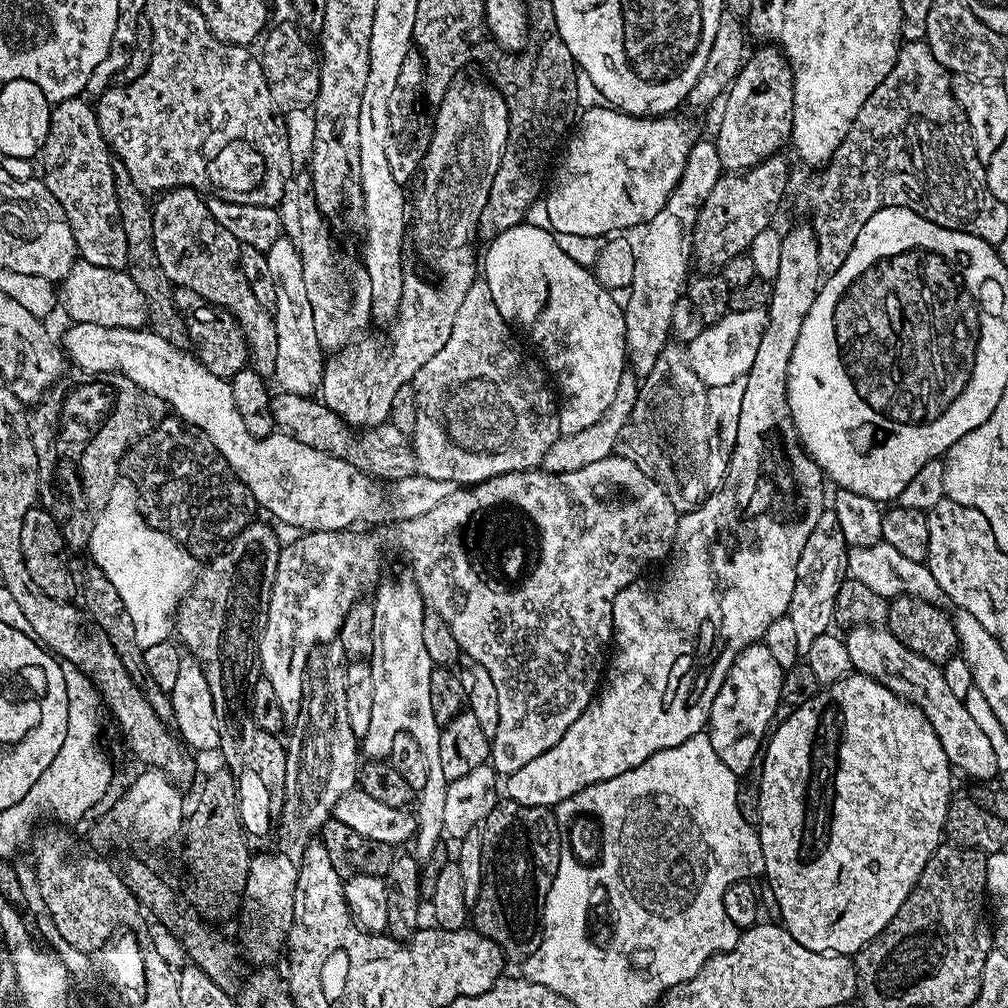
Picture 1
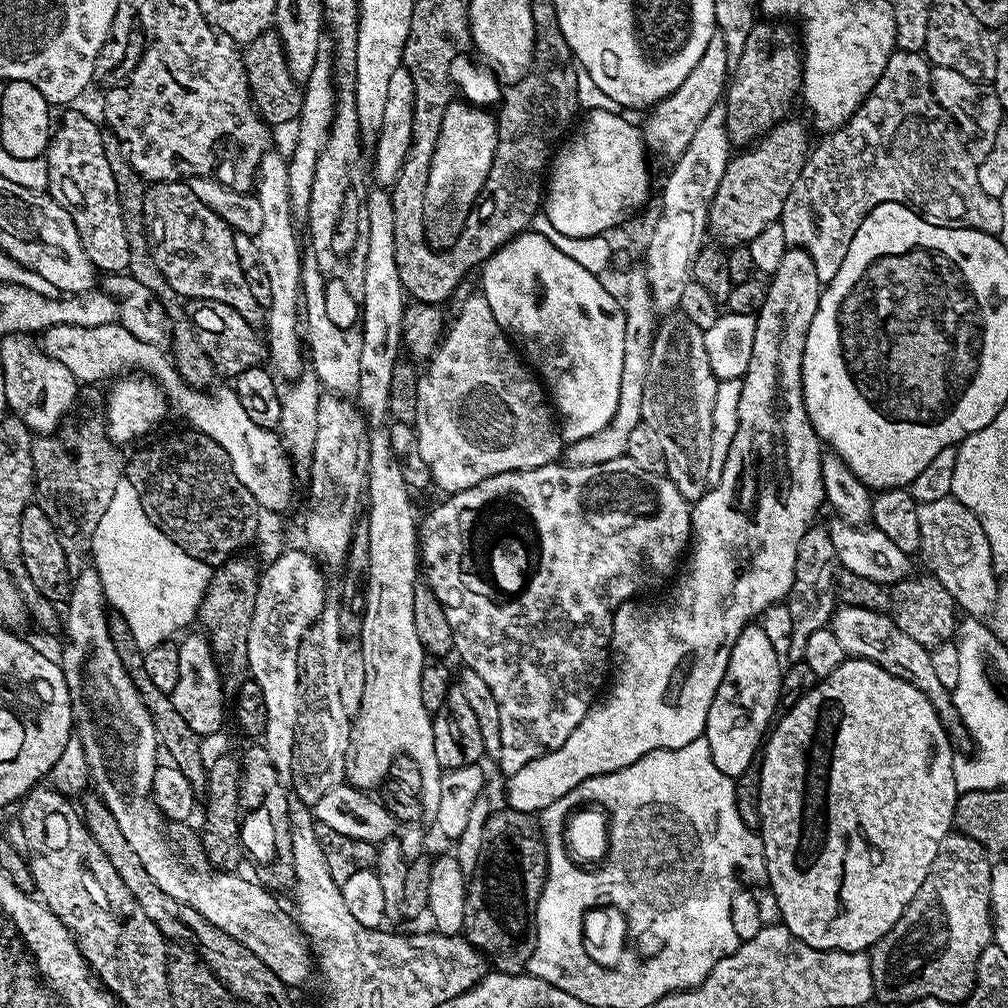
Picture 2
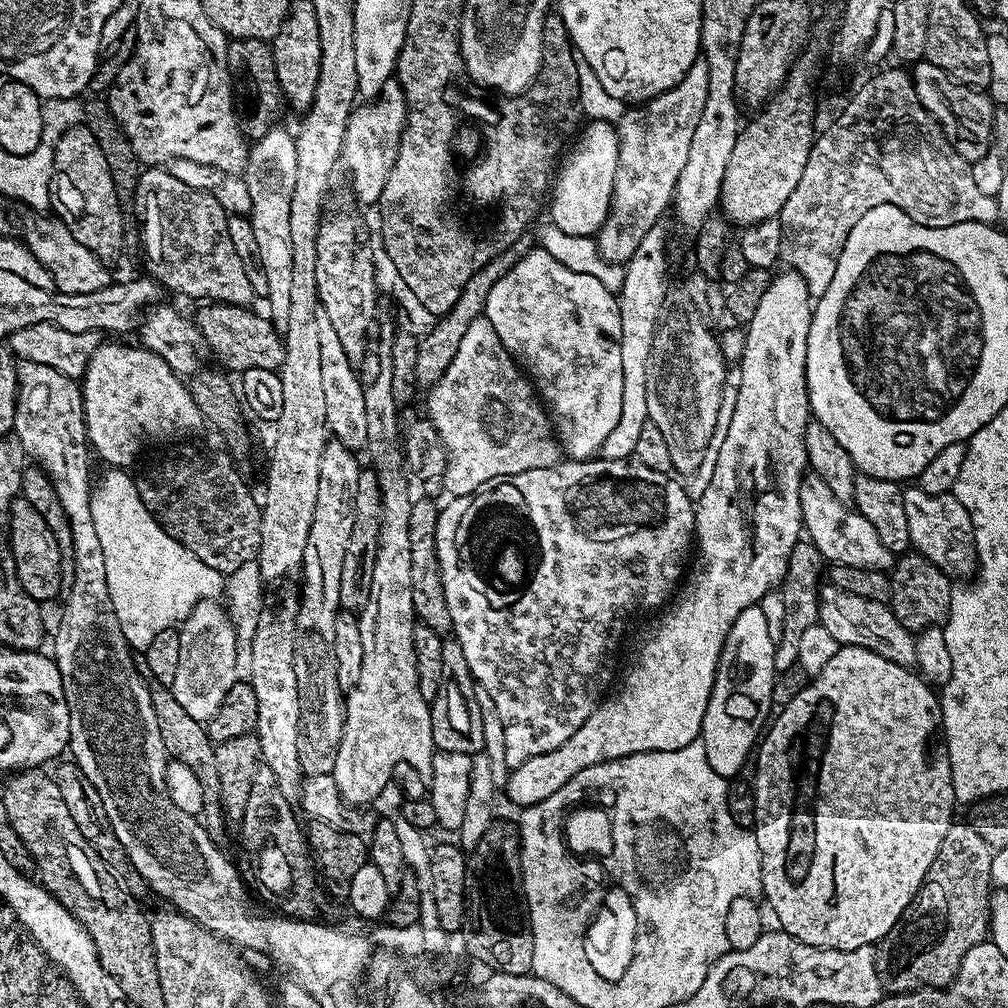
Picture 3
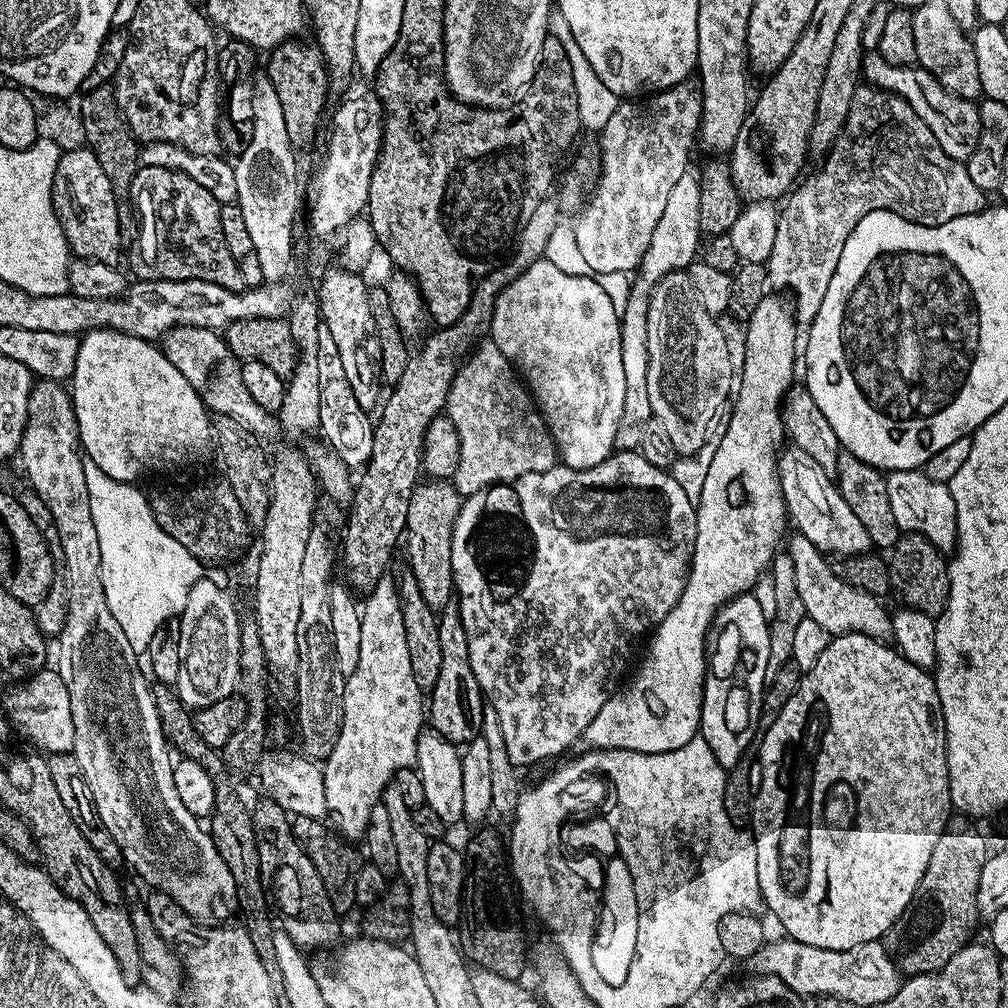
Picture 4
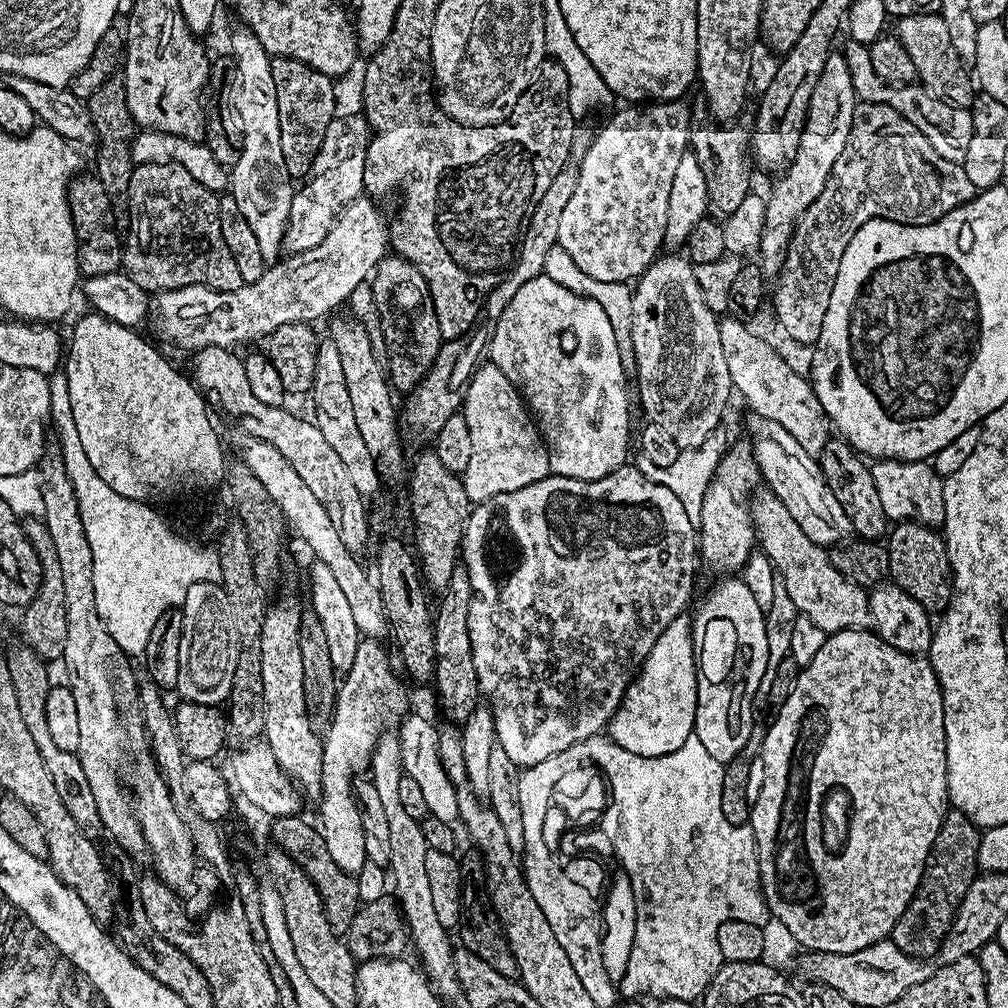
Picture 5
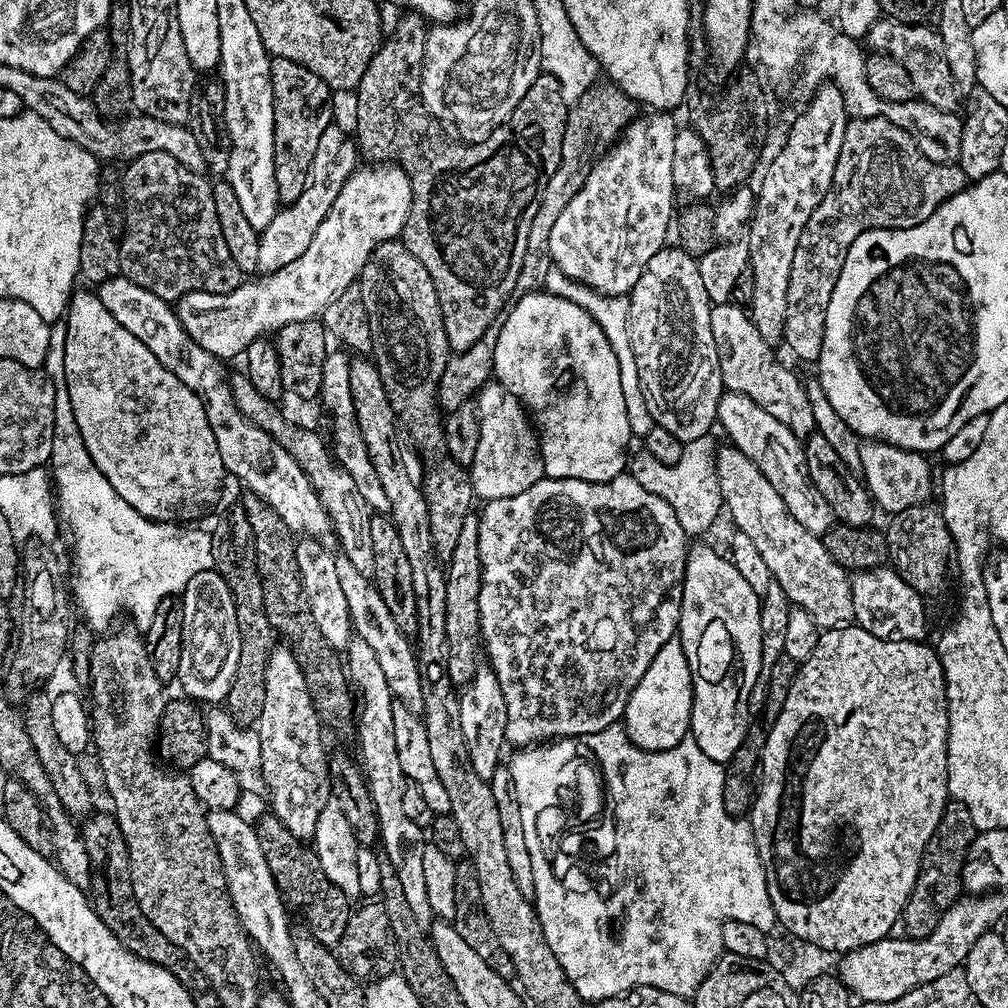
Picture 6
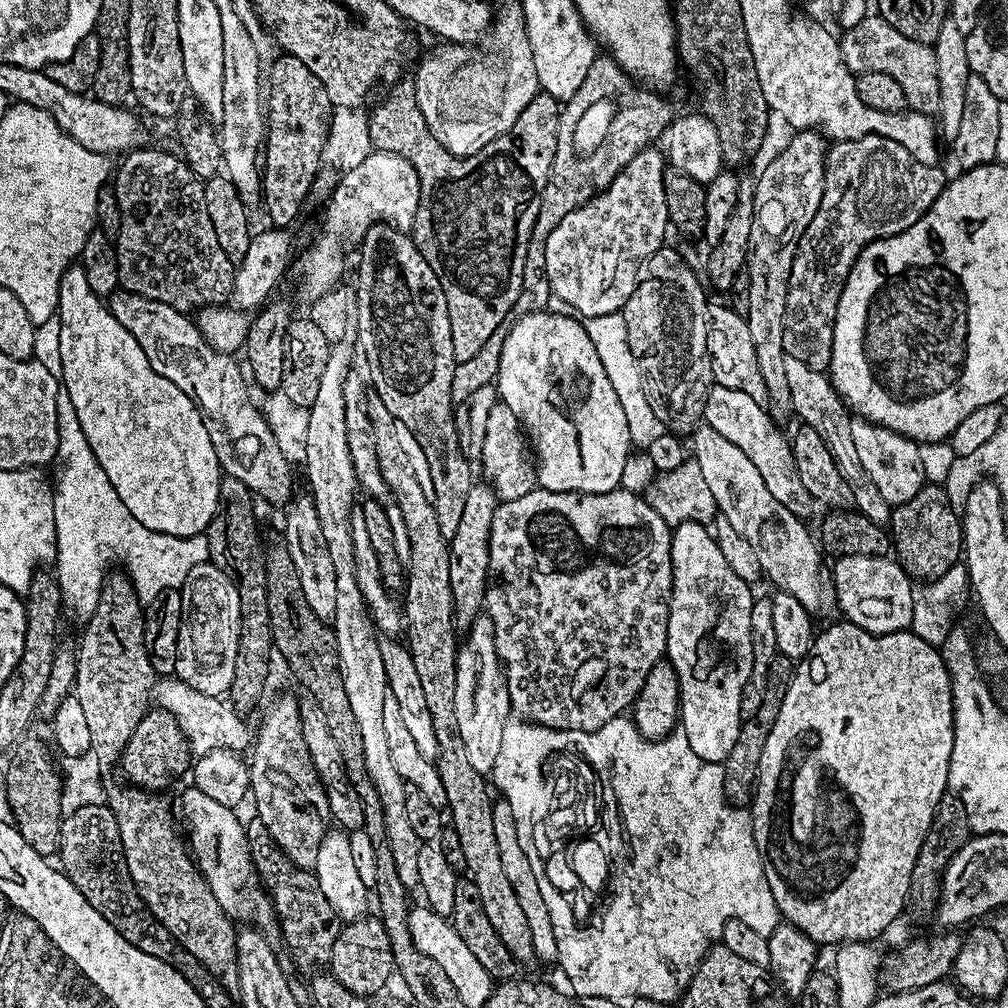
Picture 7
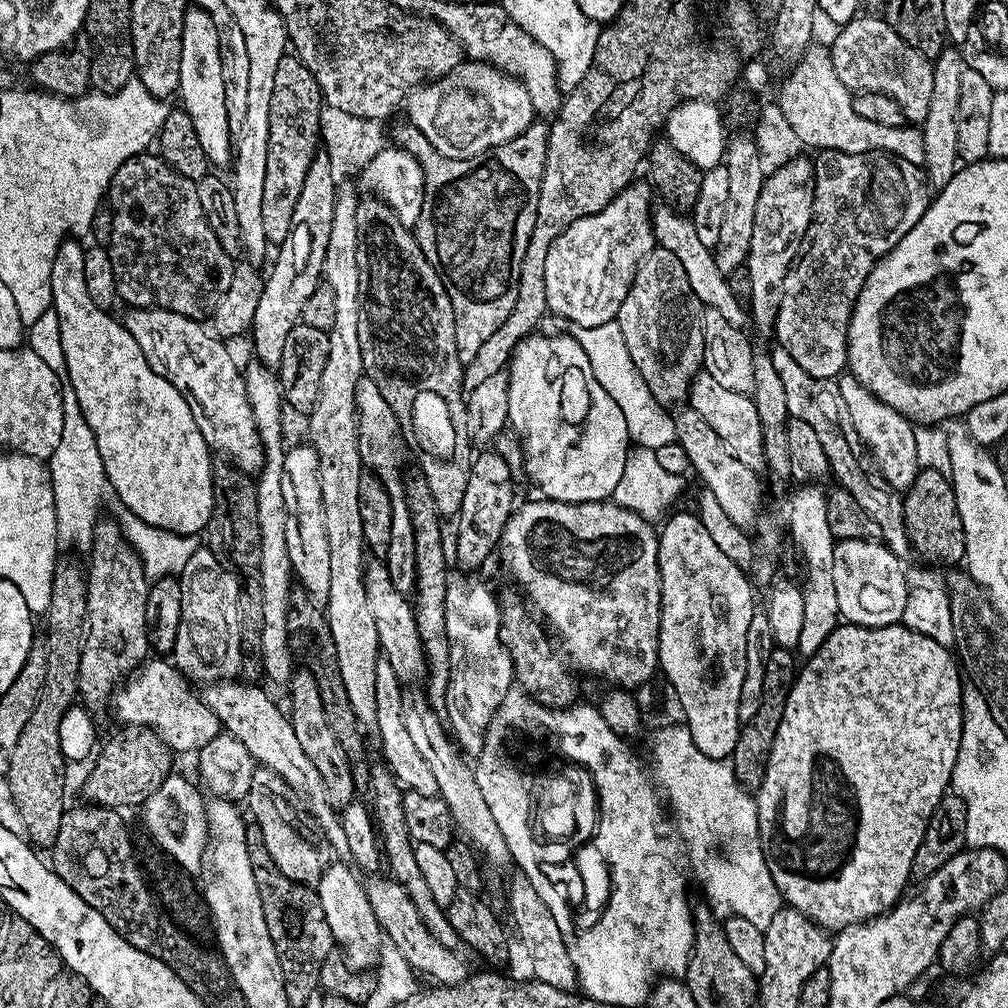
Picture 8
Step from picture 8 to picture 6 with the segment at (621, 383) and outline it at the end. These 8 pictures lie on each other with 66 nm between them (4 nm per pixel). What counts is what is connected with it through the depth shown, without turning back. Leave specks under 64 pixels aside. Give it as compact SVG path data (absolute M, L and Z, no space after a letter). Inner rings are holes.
M555 266L549 270L546 284L557 296L564 296L570 302L585 308L600 323L610 342L610 350L614 350L614 358L618 360L618 374L622 378L622 398L626 398L626 422L630 422L633 437L643 438L650 434L654 425L650 410L646 410L646 398L638 382L638 366L634 362L634 346L630 342L628 329L628 296L606 296L593 292L585 284L577 284L566 274L562 274L562 270Z

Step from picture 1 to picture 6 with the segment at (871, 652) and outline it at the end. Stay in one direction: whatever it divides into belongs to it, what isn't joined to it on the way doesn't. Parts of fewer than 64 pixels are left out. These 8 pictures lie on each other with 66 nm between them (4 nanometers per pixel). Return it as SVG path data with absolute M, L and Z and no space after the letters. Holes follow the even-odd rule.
M731 446L721 447L715 454L715 474L727 514L732 515L735 527L754 542L766 566L770 566L773 580L782 586L789 601L804 610L820 630L847 625L854 617L852 581L845 568L830 558L823 539L806 530L786 510L782 494L766 482L766 474L746 454Z

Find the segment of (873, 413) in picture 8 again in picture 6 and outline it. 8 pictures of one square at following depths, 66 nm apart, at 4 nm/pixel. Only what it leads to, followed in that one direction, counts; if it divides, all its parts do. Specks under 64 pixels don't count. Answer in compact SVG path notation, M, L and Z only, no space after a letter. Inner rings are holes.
M870 440L860 445L860 467L862 479L868 493L872 495L875 507L887 514L895 514L910 506L918 506L929 499L934 492L934 476L928 465L929 457L922 452L902 450L885 440Z

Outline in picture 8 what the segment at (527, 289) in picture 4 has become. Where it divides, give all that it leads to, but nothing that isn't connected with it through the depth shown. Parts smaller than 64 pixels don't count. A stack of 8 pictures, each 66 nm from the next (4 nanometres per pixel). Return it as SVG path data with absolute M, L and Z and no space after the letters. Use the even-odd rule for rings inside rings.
M531 334L520 340L506 369L508 424L524 451L523 475L532 479L541 497L550 500L571 504L608 500L622 478L630 451L626 418L622 418L622 410L618 410L614 398L610 398L598 378L594 378L590 358L586 358L586 350L582 350L575 335L540 335Z

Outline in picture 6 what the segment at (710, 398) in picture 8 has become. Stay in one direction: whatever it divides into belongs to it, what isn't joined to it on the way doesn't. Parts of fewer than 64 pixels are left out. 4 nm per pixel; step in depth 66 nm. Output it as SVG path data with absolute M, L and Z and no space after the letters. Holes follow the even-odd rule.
M725 391L718 402L716 418L719 427L724 427L725 434L732 439L729 440L731 447L746 454L746 458L750 458L750 462L754 462L754 466L758 466L758 470L766 474L766 482L770 482L770 486L774 486L774 490L782 494L786 510L790 510L790 514L794 514L794 518L798 518L798 522L802 522L806 530L823 537L825 532L832 529L834 517L830 506L808 479L801 437L793 434L782 422L778 422L774 414L766 414L766 410L758 406L758 402L746 398L741 392Z

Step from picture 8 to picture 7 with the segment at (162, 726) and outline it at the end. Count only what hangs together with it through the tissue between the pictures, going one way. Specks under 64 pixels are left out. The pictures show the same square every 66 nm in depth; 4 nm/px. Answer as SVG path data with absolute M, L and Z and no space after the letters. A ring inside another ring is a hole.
M164 678L155 685L154 700L161 709L169 711L177 719L182 734L187 737L191 751L197 757L205 756L215 748L228 748L232 752L243 753L253 743L254 736L244 725L245 720L228 702L221 697L202 694L179 678Z

